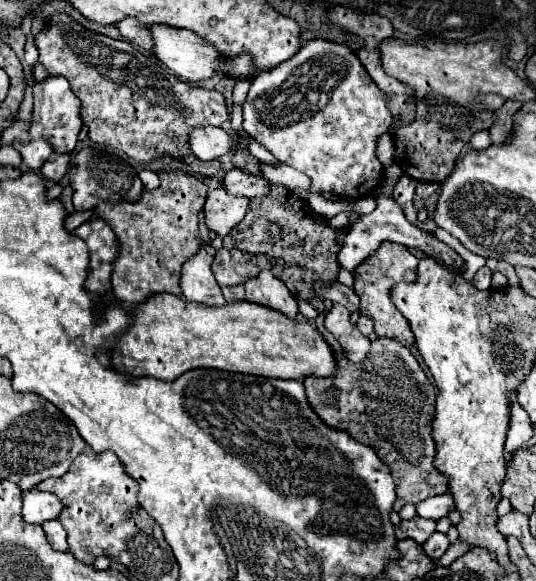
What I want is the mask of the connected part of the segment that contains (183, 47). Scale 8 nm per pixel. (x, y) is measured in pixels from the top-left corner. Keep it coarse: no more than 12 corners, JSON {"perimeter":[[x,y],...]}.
{"perimeter":[[150,26],[154,54],[182,80],[252,78],[250,54],[224,58],[194,32]]}

